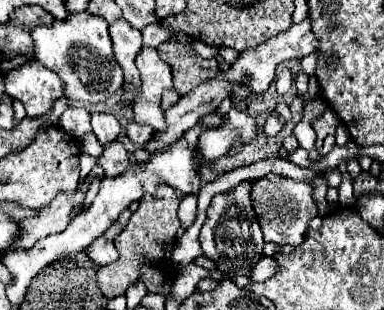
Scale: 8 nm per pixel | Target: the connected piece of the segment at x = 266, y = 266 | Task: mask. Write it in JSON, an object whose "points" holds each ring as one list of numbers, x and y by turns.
{"points":[[263,256,263,258,255,264,255,268,251,270,249,280,251,280,251,282,265,282,267,278,271,278,271,276,273,276,275,268,277,268,275,260,271,260,269,256]]}

